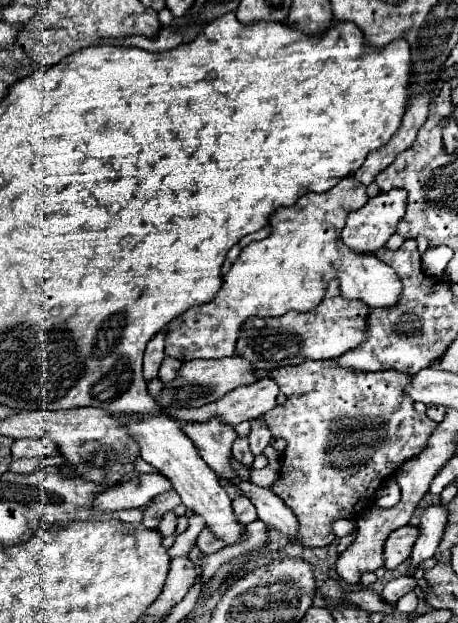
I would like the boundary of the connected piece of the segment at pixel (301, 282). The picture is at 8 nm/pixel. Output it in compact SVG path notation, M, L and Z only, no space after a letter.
M346 177L346 181L340 181L334 189L330 189L330 193L304 193L294 203L294 207L290 205L276 209L266 225L270 229L270 235L260 241L252 241L240 251L232 269L222 277L222 287L214 295L214 301L208 301L206 305L198 307L194 305L188 309L188 313L182 313L182 317L170 321L166 337L166 355L176 357L180 361L200 357L206 359L230 357L234 355L238 331L250 315L278 317L288 311L310 311L322 301L324 289L330 279L340 281L340 293L346 299L362 299L368 307L392 307L402 293L402 283L394 273L394 269L388 267L384 261L380 261L374 253L354 253L352 249L346 249L346 245L342 245L340 239L346 215L350 211L360 209L366 201L368 201L366 187L358 183L354 177Z

